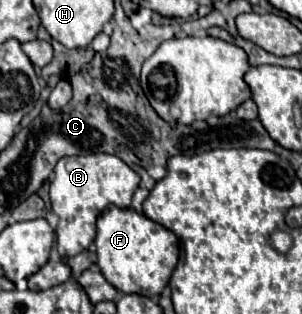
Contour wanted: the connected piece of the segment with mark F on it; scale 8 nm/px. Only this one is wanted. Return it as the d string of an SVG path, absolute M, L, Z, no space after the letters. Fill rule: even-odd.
M108 206L98 216L94 244L98 248L96 264L116 290L124 294L144 294L150 298L160 296L168 286L180 256L180 242L170 230L148 220L144 214L130 208L120 210L116 206Z

